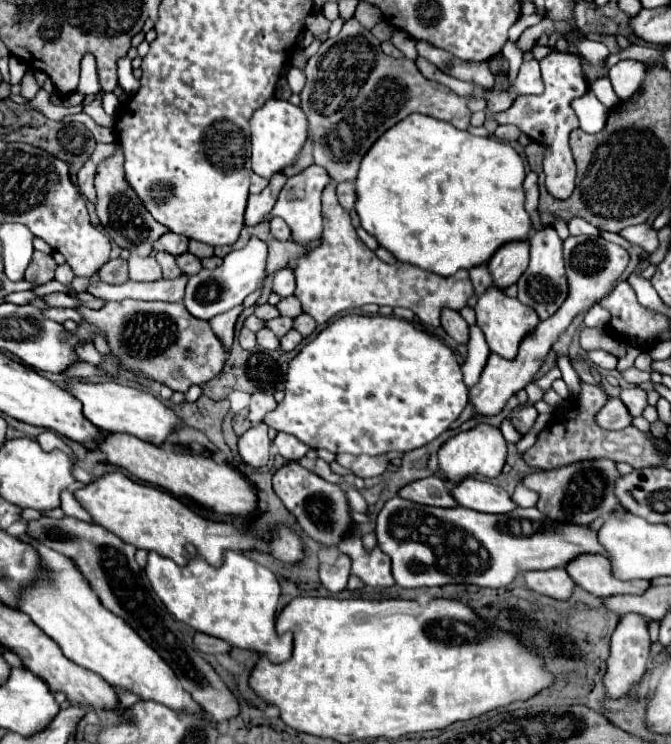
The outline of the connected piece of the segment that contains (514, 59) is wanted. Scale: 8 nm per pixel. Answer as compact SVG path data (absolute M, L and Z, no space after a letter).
M507 42L505 46L503 46L503 52L501 54L505 54L505 58L509 60L509 82L513 82L515 78L517 78L517 70L519 70L519 66L521 66L521 62L523 62L523 52L519 50L519 46L517 46L517 42Z

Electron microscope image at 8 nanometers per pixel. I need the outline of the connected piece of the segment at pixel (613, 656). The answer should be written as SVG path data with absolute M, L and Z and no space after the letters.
M625 614L611 636L611 654L607 658L607 672L603 676L603 686L609 698L621 698L629 694L635 684L641 682L649 662L649 648L651 642L649 642L649 630L645 620L637 614Z

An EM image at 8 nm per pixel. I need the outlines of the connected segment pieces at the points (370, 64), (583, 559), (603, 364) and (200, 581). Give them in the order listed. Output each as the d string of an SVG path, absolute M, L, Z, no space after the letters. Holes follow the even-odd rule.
M355 18L347 20L335 38L321 44L303 72L307 84L299 94L299 108L309 120L309 140L313 138L315 158L331 172L335 182L355 182L361 158L367 154L369 146L373 146L385 130L413 112L451 122L459 130L469 126L471 112L467 102L471 98L457 96L447 86L427 80L415 62L383 54L379 40ZM331 132L335 132L335 136ZM335 162L339 164L339 170L335 170Z
M599 554L579 556L577 560L569 562L569 566L565 570L575 580L575 584L579 584L581 588L585 588L587 592L591 592L599 598L609 598L615 594L639 596L651 586L651 582L647 582L647 580L625 582L625 580L613 578L613 570L609 570L609 560Z
M603 350L587 352L587 360L591 360L599 368L615 368L617 366L617 358L609 352L603 352Z
M233 550L225 552L223 566L213 568L201 558L193 558L187 566L177 566L173 560L149 552L145 574L165 608L197 632L221 638L241 650L267 656L273 664L291 658L293 634L287 632L279 636L275 630L277 602L281 596L279 582L271 570L253 562L245 554Z

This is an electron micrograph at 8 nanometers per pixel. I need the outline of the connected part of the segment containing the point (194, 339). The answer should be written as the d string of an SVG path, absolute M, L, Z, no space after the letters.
M121 300L109 302L101 310L89 310L85 306L77 312L95 324L99 330L107 332L107 344L113 354L105 356L103 370L115 372L115 364L143 372L149 378L167 384L171 390L187 392L193 384L205 384L217 376L227 360L227 350L223 342L213 334L209 322L193 318L185 306L169 302L143 302L143 300Z

